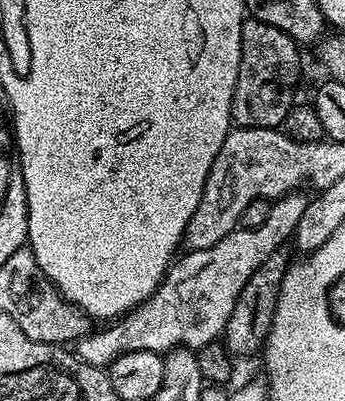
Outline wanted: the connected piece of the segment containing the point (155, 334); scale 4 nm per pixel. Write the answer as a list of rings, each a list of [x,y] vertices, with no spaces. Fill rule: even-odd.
[[[302,192],[285,194],[271,205],[264,224],[251,230],[236,229],[224,236],[220,244],[207,250],[183,253],[166,271],[158,291],[147,302],[141,302],[129,314],[107,325],[110,326],[107,330],[95,329],[79,338],[74,346],[75,355],[82,362],[101,369],[130,351],[166,354],[185,348],[197,352],[202,346],[219,341],[228,324],[228,316],[232,316],[236,296],[240,296],[240,288],[248,284],[252,272],[256,272],[272,252],[283,249],[287,245],[285,242],[293,239],[307,201],[307,195],[302,195]]]

